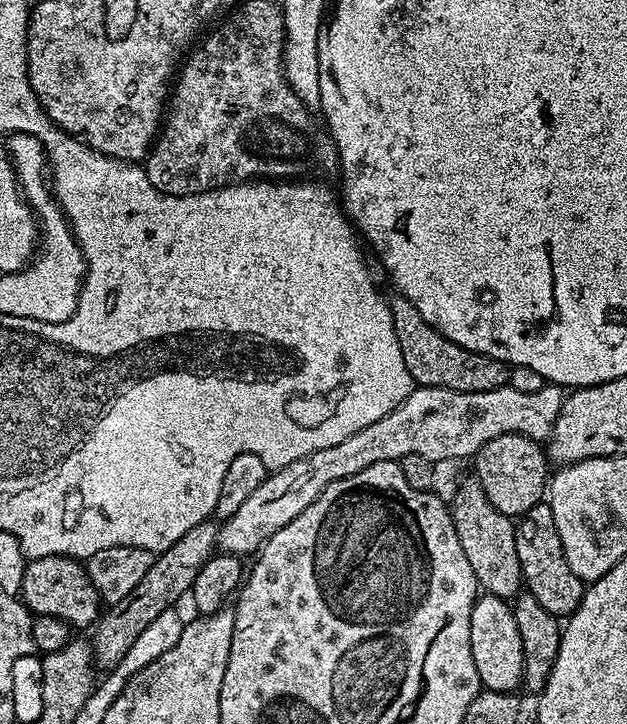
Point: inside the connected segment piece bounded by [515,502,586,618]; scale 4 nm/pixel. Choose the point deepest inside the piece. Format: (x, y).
(547, 575)

